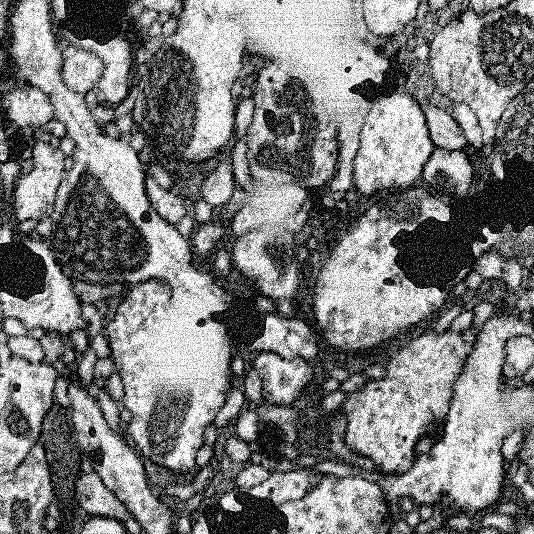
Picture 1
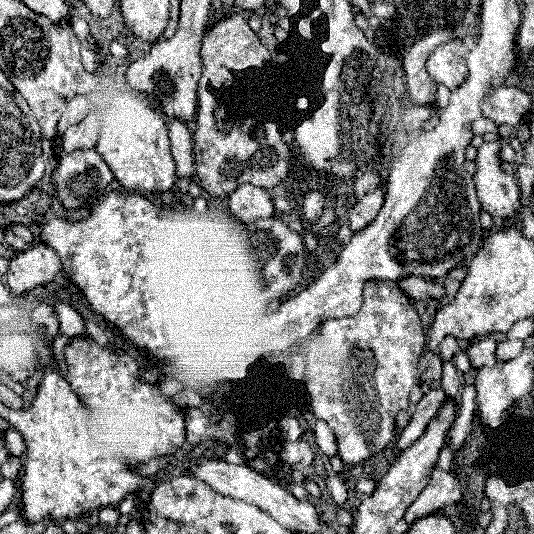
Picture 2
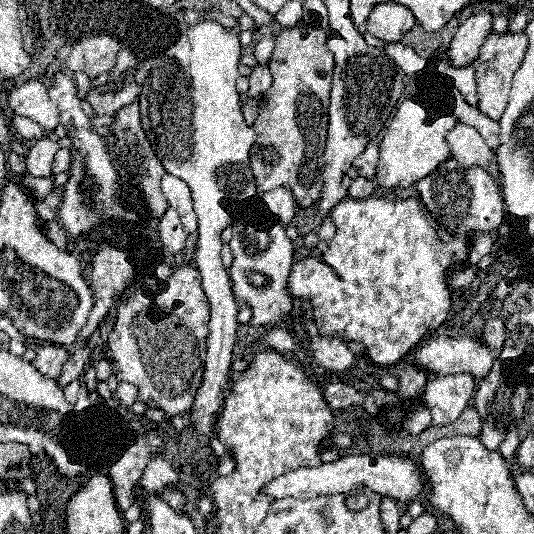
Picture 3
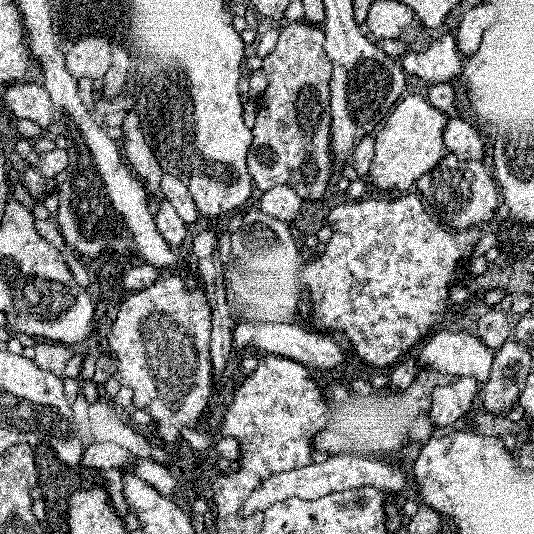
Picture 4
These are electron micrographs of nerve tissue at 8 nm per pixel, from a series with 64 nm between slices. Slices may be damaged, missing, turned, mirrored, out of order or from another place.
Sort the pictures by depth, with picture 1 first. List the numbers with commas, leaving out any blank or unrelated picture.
1, 2, 4, 3

